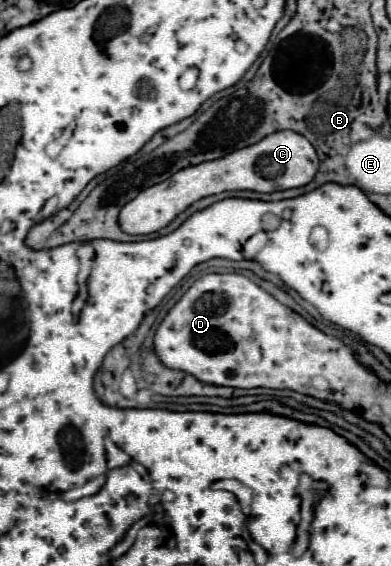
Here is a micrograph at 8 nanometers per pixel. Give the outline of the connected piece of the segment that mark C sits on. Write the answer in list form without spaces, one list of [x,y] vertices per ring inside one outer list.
[[[276,131],[262,141],[236,149],[220,159],[184,167],[164,183],[140,191],[120,211],[120,227],[128,235],[148,235],[166,227],[178,213],[188,209],[194,201],[222,191],[248,189],[256,193],[272,193],[280,189],[302,187],[314,179],[318,171],[318,155],[312,143],[296,131]]]

